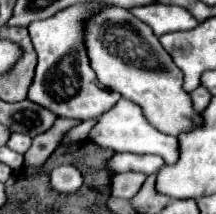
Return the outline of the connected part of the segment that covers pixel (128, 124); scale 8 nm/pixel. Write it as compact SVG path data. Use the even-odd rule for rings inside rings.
M122 98L112 110L102 114L98 118L98 126L94 126L94 132L90 132L90 140L94 140L96 146L108 148L114 152L134 152L134 154L158 154L166 160L166 164L176 164L180 158L178 138L166 136L160 130L156 130L142 114L142 108L134 102Z

